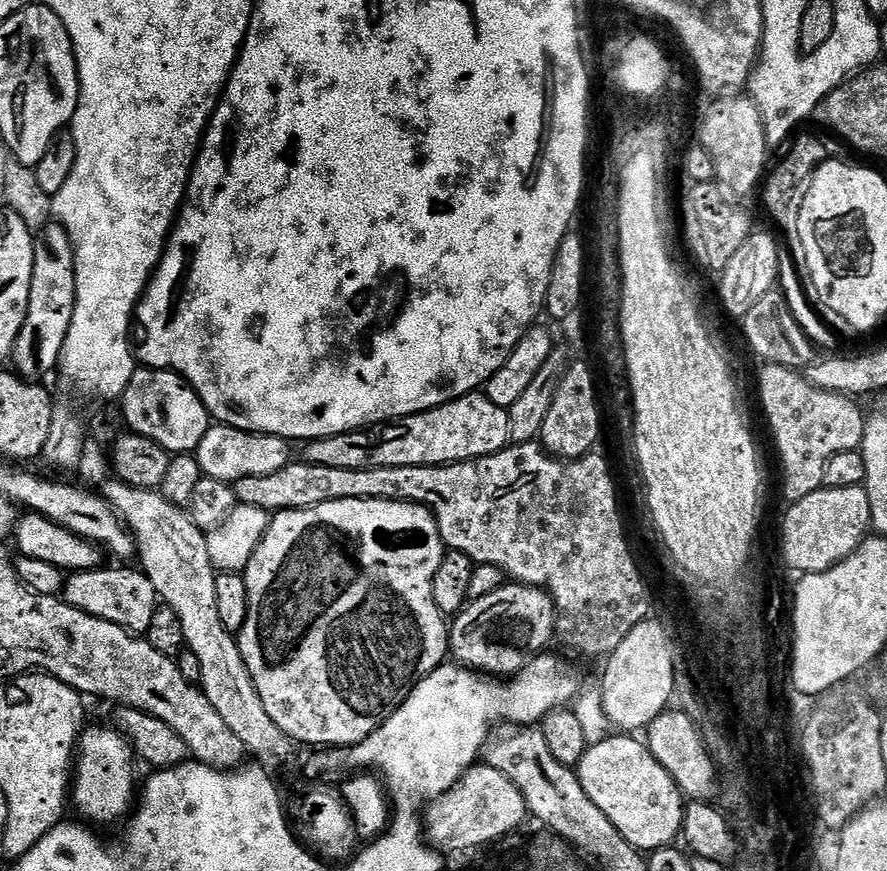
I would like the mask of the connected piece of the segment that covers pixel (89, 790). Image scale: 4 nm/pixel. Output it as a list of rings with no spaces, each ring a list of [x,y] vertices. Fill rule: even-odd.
[[[88,726],[83,729],[78,745],[78,755],[74,760],[74,783],[70,788],[70,800],[73,805],[76,803],[77,814],[85,816],[85,818],[80,818],[87,821],[89,825],[112,824],[115,820],[123,821],[129,815],[134,804],[134,793],[138,788],[136,772],[132,769],[132,758],[134,760],[132,745],[120,735],[115,727],[91,728]]]

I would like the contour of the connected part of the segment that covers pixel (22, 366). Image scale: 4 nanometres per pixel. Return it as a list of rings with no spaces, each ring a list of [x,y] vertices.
[[[55,220],[43,227],[35,237],[34,268],[30,284],[28,310],[23,326],[15,340],[12,355],[15,371],[33,382],[57,369],[62,346],[73,320],[76,305],[76,267],[73,246],[65,228]]]

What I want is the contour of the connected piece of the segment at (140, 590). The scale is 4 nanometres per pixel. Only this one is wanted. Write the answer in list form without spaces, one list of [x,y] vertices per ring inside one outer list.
[[[101,566],[88,572],[71,573],[64,581],[62,598],[70,606],[90,614],[94,618],[102,618],[106,622],[114,622],[128,632],[147,633],[158,607],[158,597],[154,590],[154,582],[150,582],[148,573],[139,567]]]

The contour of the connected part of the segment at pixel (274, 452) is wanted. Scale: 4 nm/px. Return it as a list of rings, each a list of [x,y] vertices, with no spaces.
[[[218,422],[209,425],[205,437],[196,448],[194,457],[205,477],[235,484],[242,478],[266,477],[267,474],[284,469],[292,460],[290,448],[289,441],[280,436],[258,435],[256,432],[238,430],[229,424]]]

